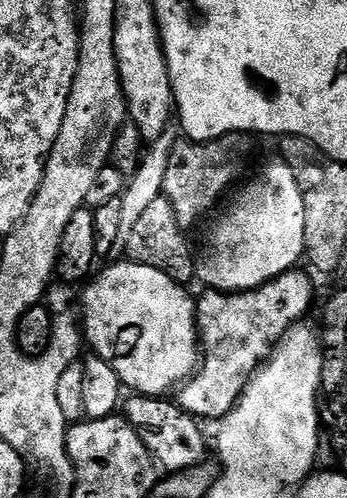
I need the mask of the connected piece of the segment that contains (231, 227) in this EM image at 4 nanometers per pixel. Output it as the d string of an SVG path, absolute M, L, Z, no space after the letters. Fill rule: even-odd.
M285 161L266 165L229 204L213 226L206 248L195 261L195 277L211 291L224 294L258 288L291 271L305 255L304 200Z

